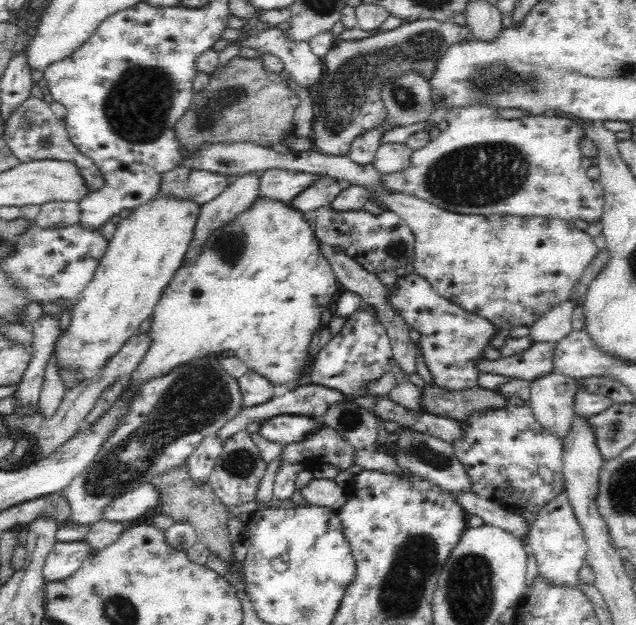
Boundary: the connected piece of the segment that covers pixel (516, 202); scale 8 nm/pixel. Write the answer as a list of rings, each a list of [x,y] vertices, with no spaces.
[[[484,103],[448,109],[444,118],[447,128],[425,147],[412,153],[411,167],[403,172],[382,175],[387,190],[411,195],[445,211],[463,215],[505,214],[561,219],[573,224],[579,220],[601,222],[605,190],[601,181],[591,179],[581,165],[583,156],[579,141],[584,129],[569,119],[547,115],[503,119],[498,111],[499,107]]]

